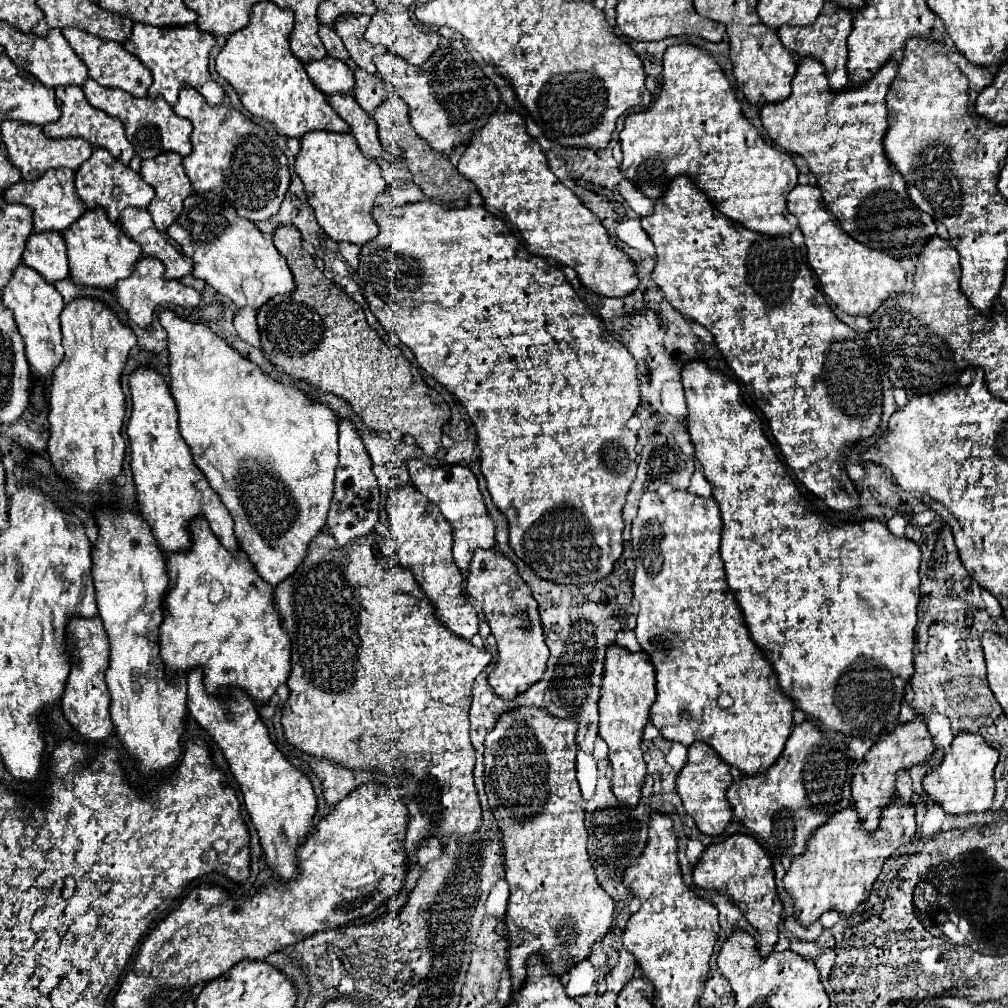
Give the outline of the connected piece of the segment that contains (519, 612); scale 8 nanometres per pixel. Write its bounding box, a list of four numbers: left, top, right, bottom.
[465,548,549,698]

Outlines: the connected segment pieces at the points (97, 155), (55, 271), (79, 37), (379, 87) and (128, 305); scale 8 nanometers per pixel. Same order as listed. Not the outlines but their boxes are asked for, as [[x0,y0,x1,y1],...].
[[75,148,155,222],[23,232,69,284],[61,26,151,96],[353,68,389,114],[115,256,201,328]]

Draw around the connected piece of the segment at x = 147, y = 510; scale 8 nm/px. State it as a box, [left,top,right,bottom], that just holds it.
[127,366,237,552]

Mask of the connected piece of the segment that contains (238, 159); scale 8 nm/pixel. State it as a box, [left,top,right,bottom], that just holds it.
[173,86,289,222]

